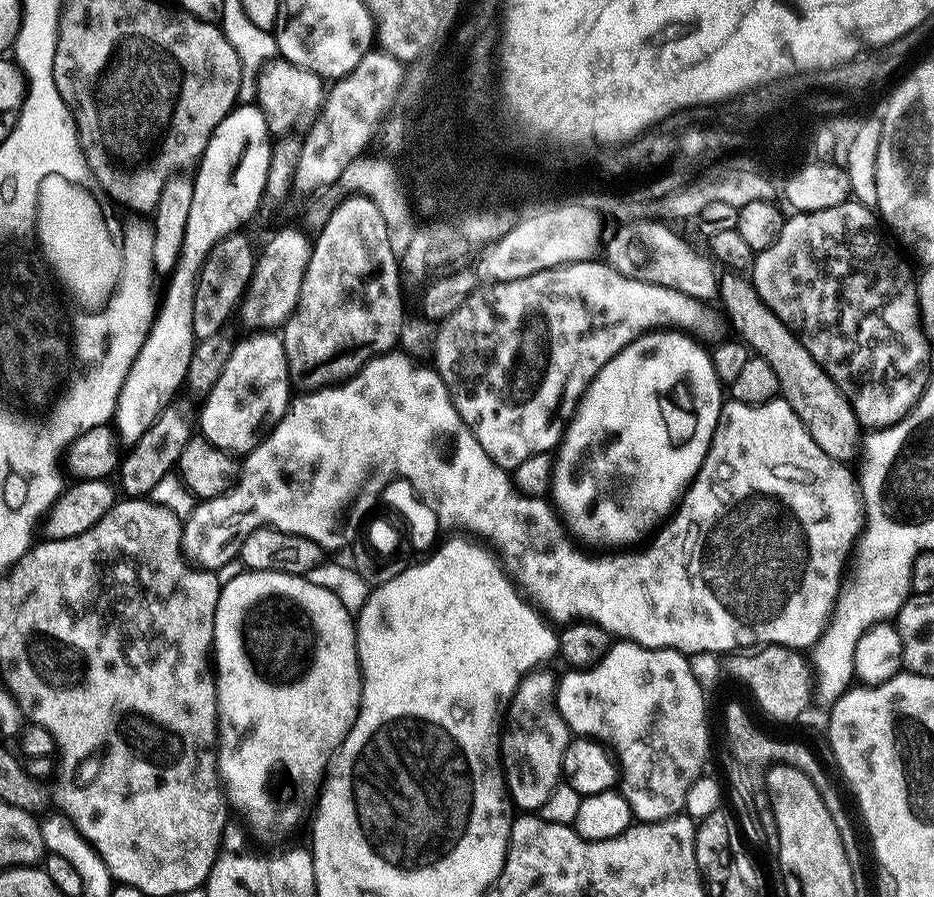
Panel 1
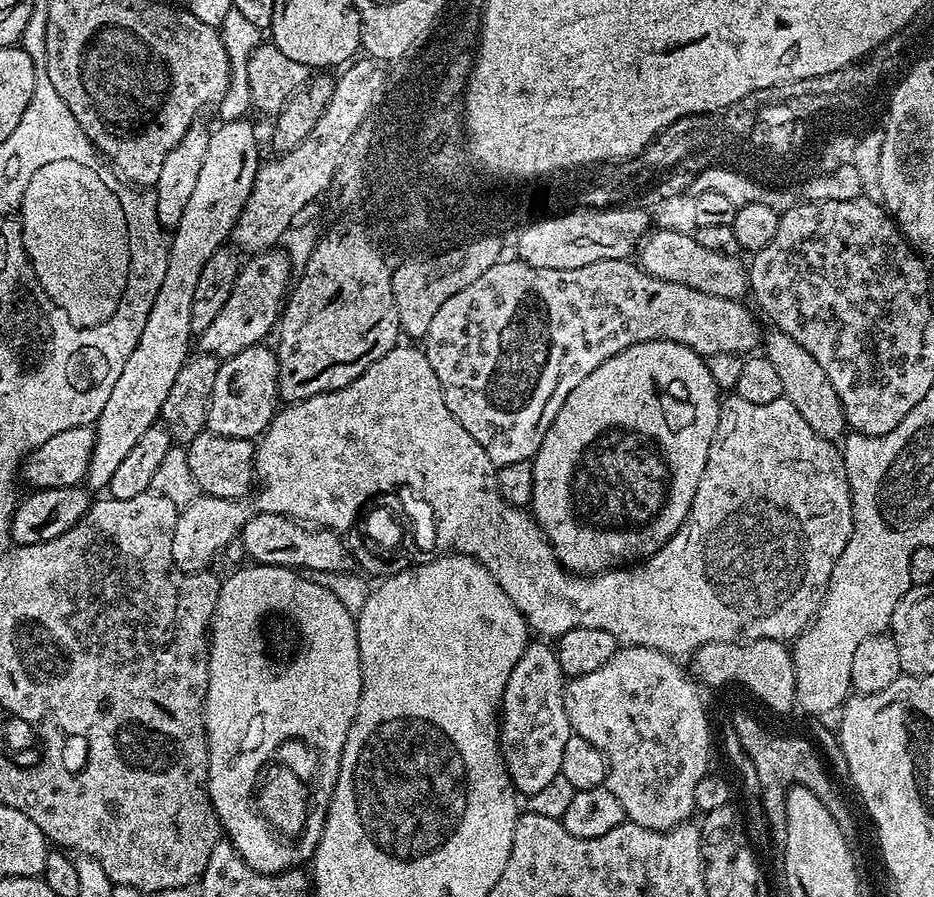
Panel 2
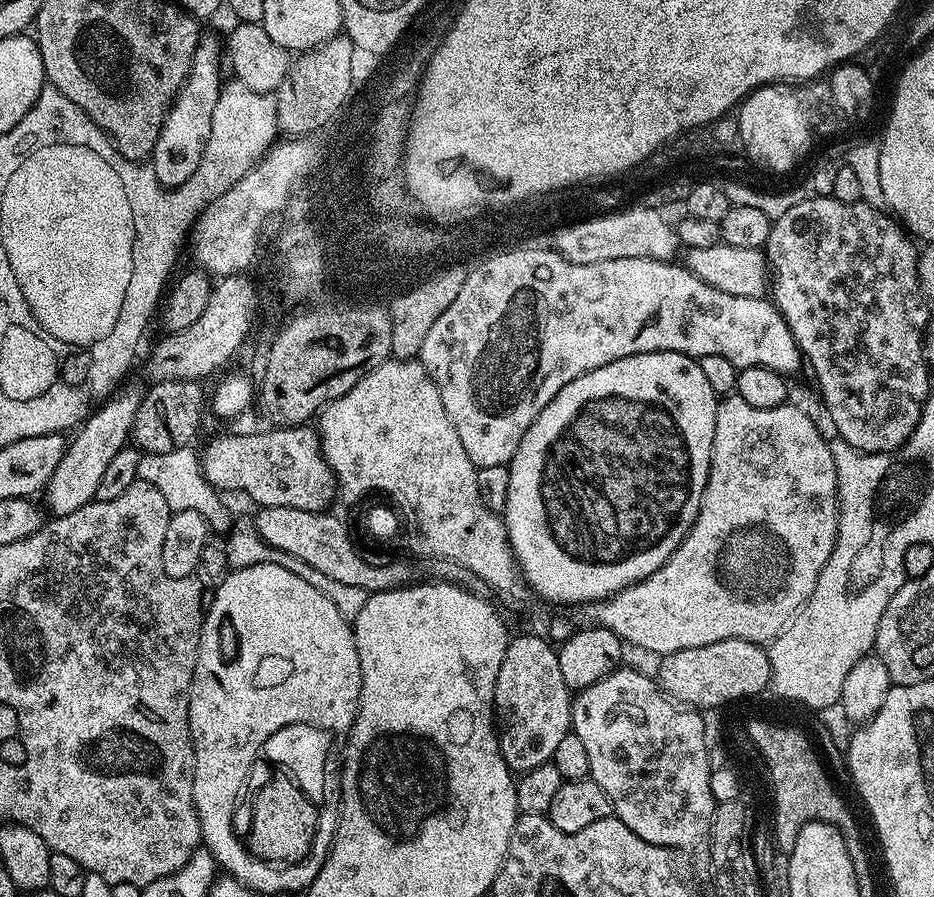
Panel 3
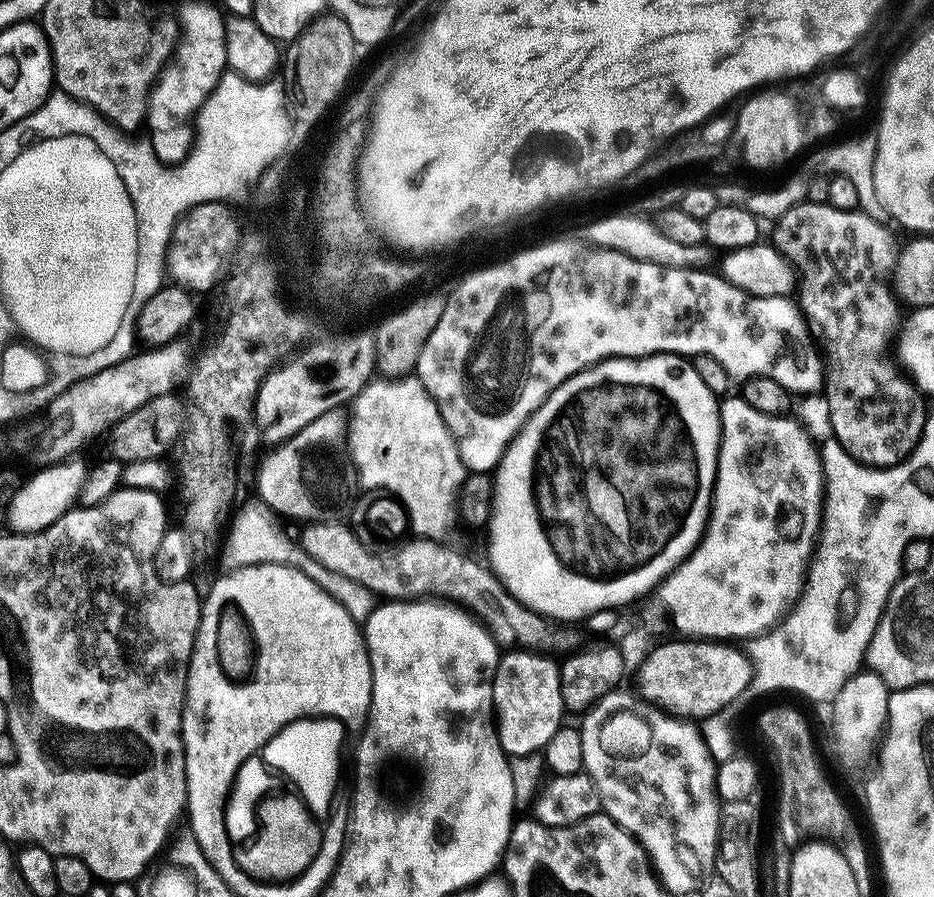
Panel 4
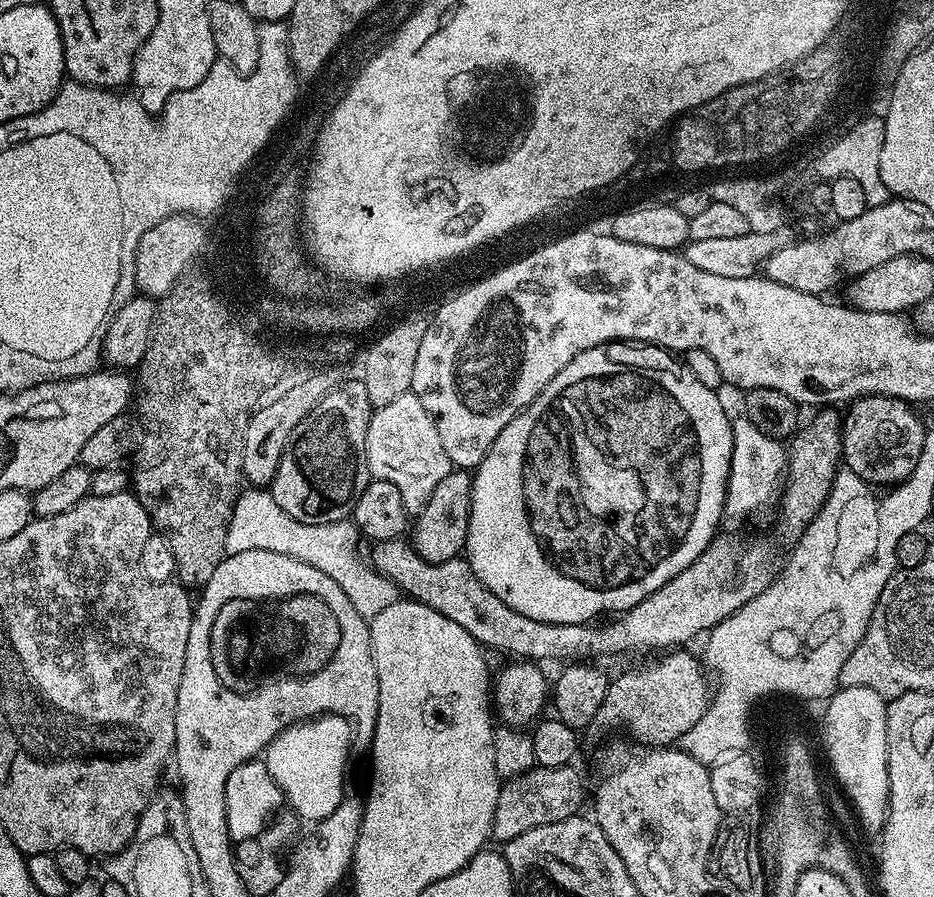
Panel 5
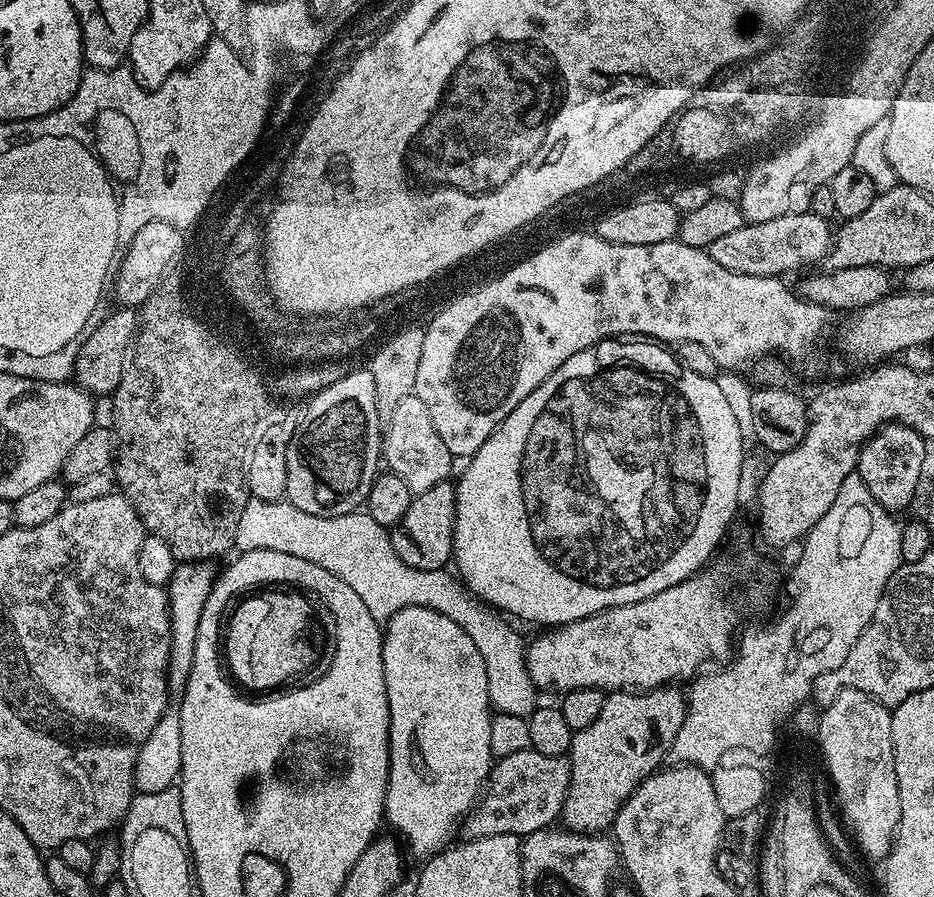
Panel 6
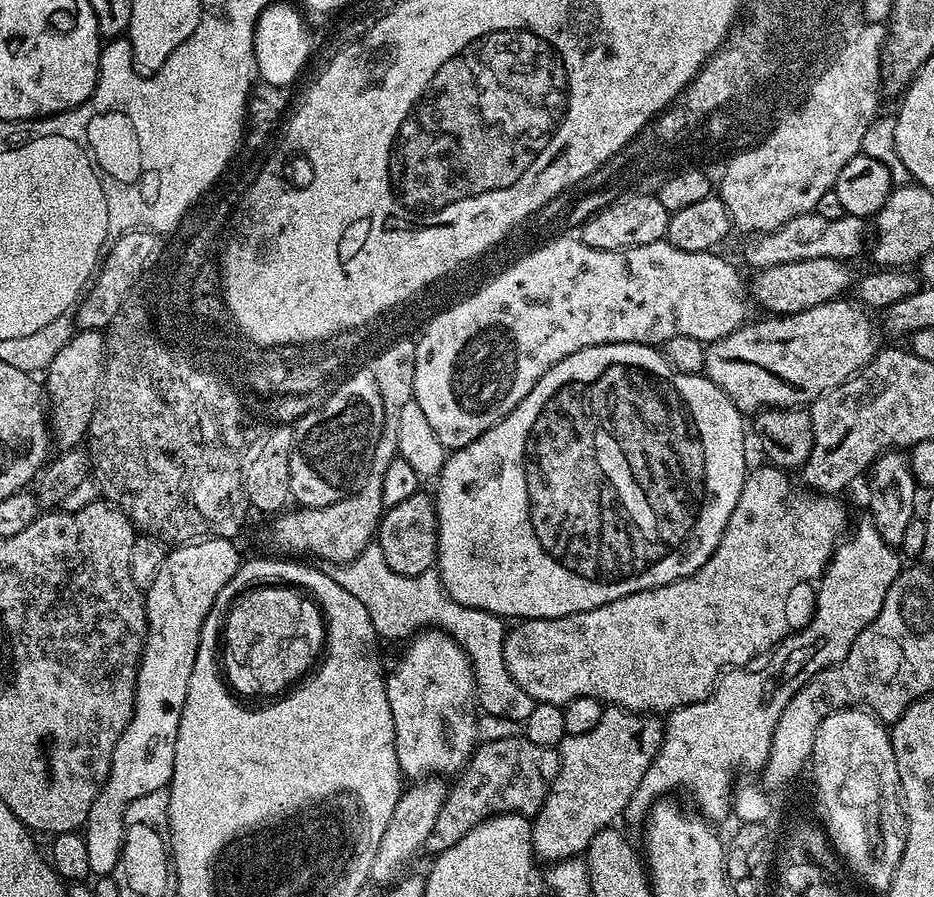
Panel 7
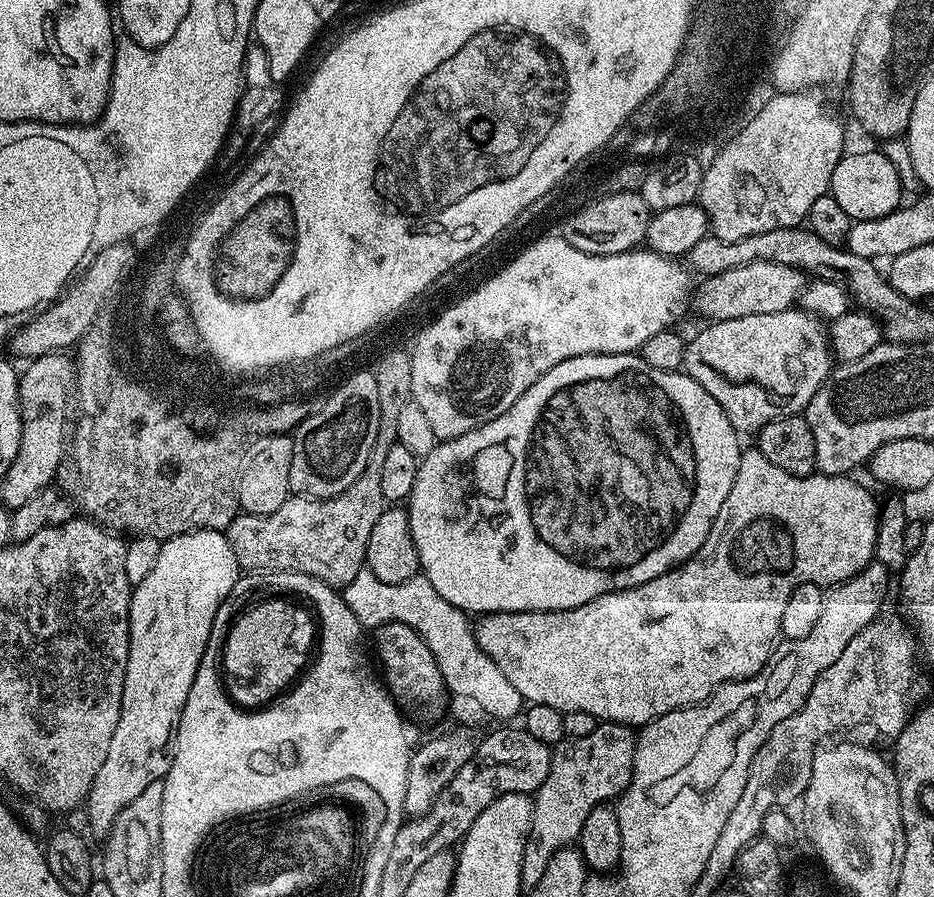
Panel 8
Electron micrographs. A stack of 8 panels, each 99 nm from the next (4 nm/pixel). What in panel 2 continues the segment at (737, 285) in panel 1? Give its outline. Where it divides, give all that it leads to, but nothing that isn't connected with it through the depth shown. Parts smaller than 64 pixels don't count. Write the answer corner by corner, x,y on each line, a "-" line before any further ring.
773,328
765,333
762,350
778,373
784,392
783,397
791,402
802,418
806,419
807,425
826,440
834,442
841,439
847,429
841,400
830,385
826,372
822,370
822,366
818,365
814,356
802,349
802,346
794,342
789,335

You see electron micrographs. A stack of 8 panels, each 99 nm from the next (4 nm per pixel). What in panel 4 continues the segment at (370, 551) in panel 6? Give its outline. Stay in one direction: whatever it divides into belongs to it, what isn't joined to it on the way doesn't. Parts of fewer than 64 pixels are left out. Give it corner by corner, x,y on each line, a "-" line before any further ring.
263,502
255,503
248,504
245,508
235,509
218,549
221,569
245,568
248,564
289,564
291,568
298,568
305,572
323,592
331,594
356,621
368,620
374,607
374,593
314,559
304,549
303,544
298,542
297,537
291,536
284,529
285,521
277,516
273,508
269,508

